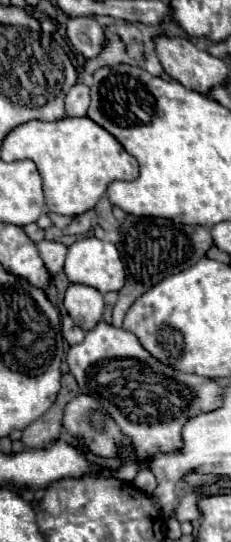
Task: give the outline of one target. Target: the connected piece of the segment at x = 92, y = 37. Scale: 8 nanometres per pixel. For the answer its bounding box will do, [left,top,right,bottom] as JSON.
[68,17,106,59]

